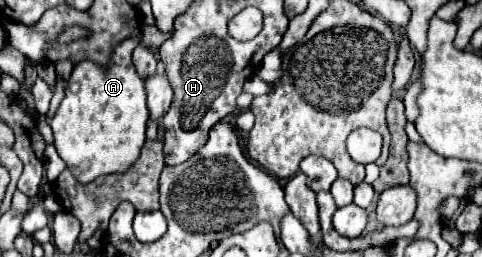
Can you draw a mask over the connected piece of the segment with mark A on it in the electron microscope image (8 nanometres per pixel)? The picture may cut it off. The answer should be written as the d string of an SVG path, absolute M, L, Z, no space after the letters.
M139 36L121 42L109 66L95 66L91 60L75 64L67 81L65 97L51 120L51 128L59 156L79 182L91 182L103 174L125 172L135 164L135 158L139 158L149 110L145 104L143 80L131 62L131 52L137 44Z

